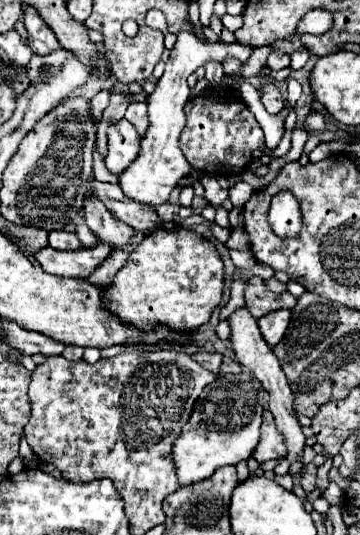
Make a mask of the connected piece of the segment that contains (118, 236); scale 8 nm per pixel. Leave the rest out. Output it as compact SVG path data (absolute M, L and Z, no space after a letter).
M92 192L86 196L82 212L84 222L98 236L98 240L110 242L114 248L122 248L134 236L134 228L128 228L128 224L114 218L112 212Z

